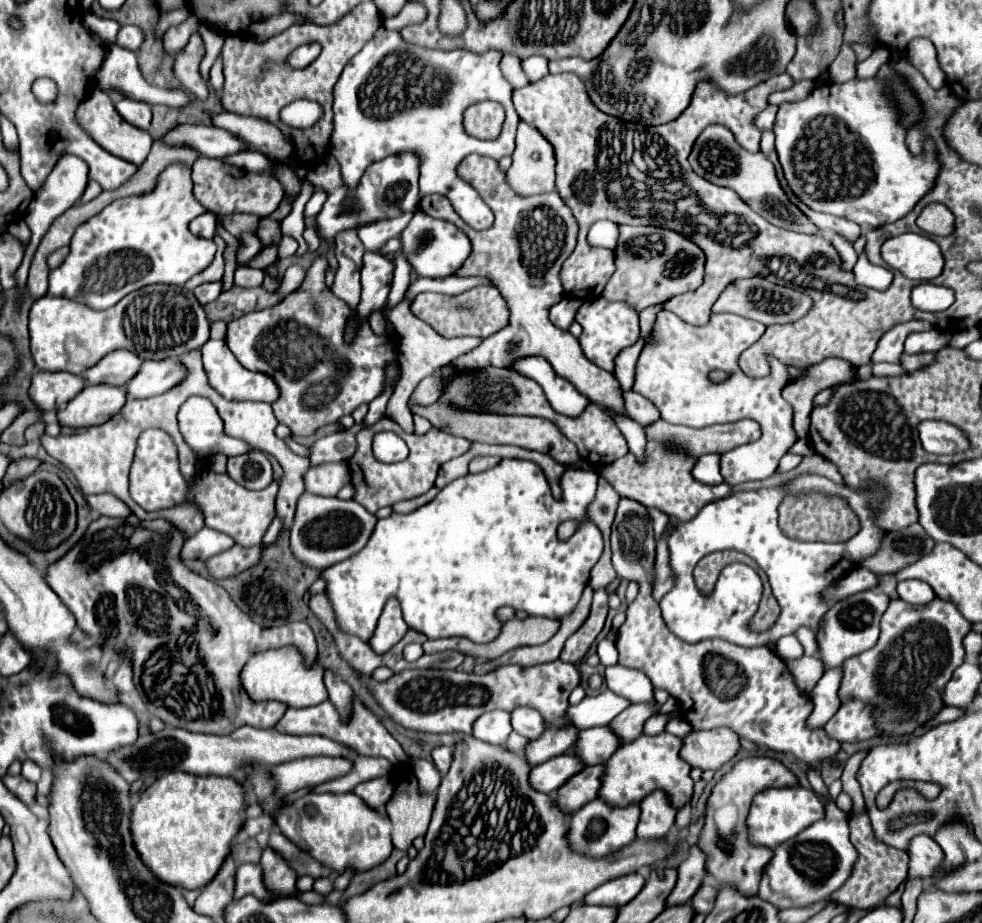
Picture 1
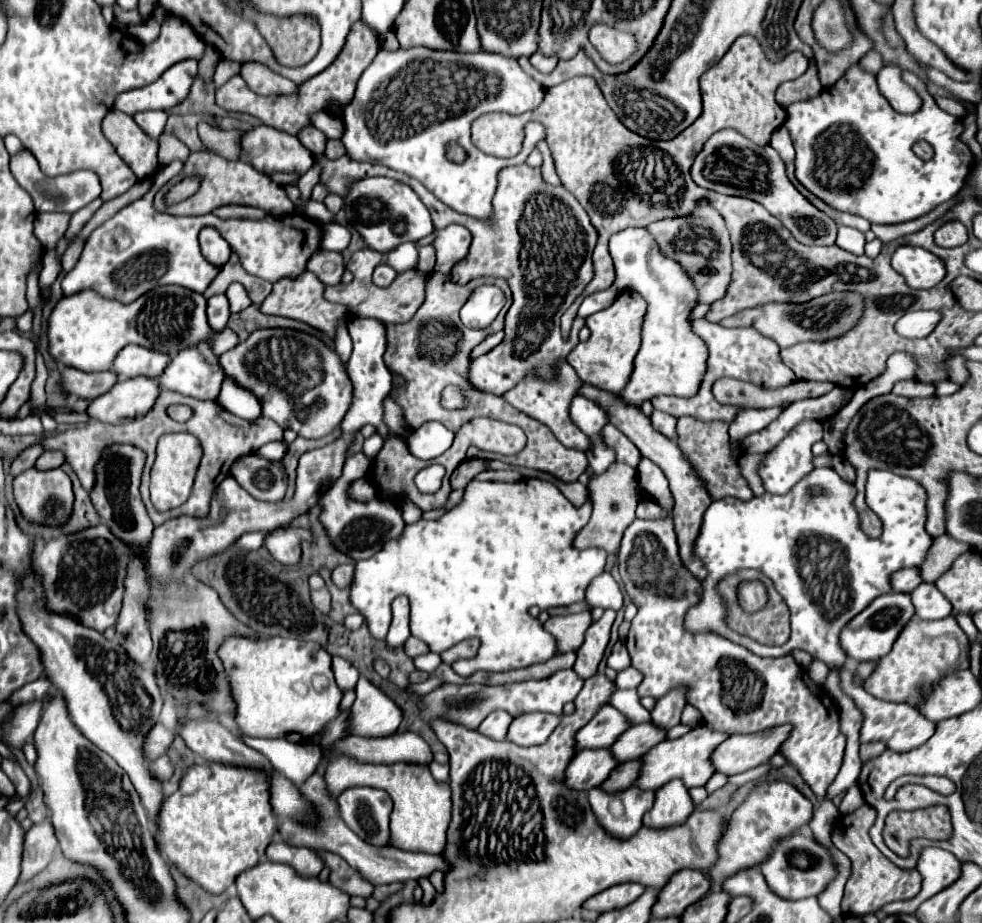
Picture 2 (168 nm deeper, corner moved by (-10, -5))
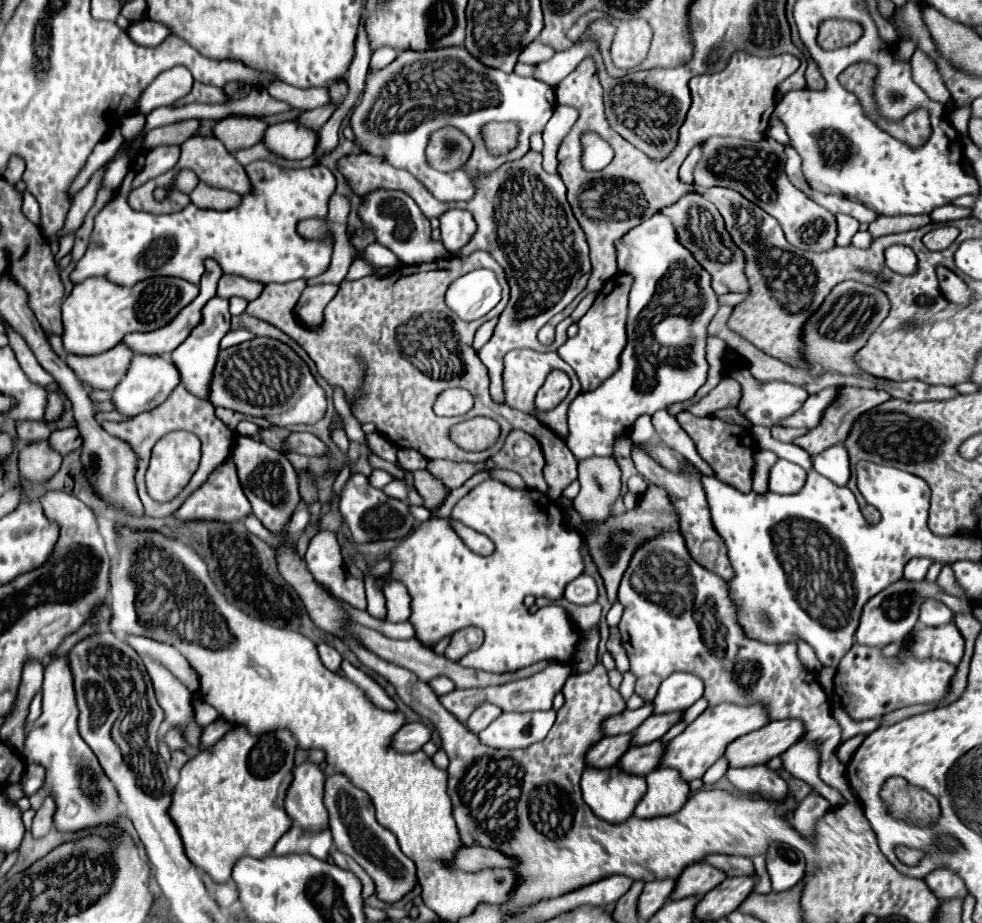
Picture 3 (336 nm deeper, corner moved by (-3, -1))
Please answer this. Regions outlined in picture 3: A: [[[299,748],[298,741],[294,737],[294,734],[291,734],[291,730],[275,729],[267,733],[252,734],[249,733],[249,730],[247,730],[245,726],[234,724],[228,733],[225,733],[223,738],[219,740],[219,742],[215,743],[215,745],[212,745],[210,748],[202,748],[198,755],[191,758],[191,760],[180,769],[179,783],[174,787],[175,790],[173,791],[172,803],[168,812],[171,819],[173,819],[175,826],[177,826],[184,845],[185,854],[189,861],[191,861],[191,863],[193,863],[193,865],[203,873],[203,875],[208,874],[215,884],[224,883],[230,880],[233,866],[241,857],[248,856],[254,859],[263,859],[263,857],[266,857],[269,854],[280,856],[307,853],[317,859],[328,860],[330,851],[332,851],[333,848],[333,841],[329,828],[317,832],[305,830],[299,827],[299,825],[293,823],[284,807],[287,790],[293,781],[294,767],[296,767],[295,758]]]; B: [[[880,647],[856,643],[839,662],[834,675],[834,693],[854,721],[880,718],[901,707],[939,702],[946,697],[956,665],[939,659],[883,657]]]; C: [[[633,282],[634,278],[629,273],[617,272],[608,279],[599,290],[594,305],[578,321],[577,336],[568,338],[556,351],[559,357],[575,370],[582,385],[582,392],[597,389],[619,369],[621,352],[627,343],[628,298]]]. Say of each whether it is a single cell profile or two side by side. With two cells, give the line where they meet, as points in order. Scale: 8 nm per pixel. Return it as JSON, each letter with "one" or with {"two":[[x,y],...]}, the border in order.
{"A":{"two":[[294,824],[276,841],[271,851],[272,853]]},"B":"one","C":"one"}

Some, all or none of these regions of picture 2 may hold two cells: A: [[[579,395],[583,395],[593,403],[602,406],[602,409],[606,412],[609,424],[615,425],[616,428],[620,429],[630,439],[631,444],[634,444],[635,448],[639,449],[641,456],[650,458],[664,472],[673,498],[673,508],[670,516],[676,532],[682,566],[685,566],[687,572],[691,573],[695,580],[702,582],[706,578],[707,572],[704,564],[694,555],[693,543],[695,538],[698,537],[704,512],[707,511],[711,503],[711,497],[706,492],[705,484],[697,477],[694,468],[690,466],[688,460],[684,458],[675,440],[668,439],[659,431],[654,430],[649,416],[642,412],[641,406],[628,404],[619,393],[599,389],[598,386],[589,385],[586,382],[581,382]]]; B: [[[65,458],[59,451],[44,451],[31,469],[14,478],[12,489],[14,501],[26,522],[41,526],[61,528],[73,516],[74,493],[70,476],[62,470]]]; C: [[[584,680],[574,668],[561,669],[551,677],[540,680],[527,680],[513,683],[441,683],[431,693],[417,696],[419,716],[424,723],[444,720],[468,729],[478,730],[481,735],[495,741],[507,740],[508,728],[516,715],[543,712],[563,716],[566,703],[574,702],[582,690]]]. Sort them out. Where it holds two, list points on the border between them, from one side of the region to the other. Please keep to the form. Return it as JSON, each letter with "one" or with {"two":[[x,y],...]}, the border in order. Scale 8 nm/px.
{"A":"one","B":{"two":[[33,467],[38,467],[41,470],[60,468]]},"C":{"two":[[515,717],[503,709],[494,710],[477,726],[478,729]]}}

